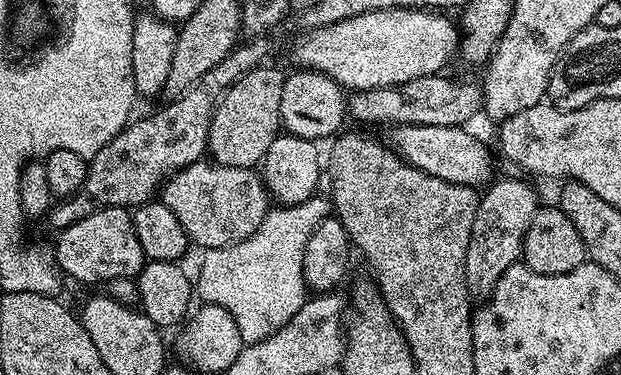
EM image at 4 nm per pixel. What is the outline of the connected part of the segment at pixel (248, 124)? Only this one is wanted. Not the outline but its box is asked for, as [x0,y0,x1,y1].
[207,67,285,168]

